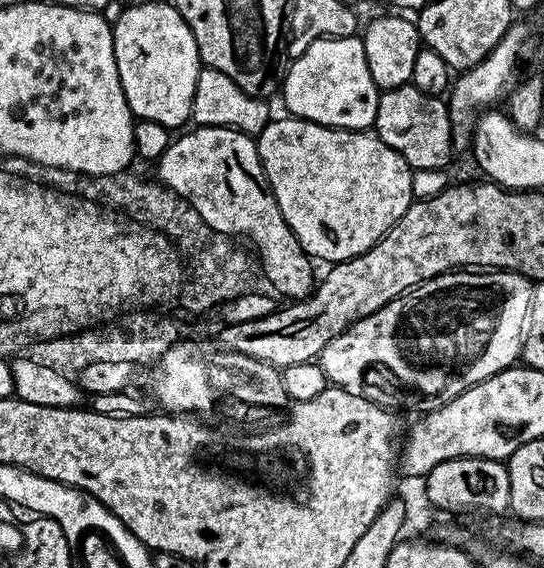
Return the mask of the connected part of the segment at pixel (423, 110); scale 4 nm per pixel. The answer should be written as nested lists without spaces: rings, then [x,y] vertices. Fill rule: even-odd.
[[[398,86],[382,91],[377,104],[374,133],[416,170],[443,170],[451,158],[451,111],[442,97],[426,94],[416,86]]]

